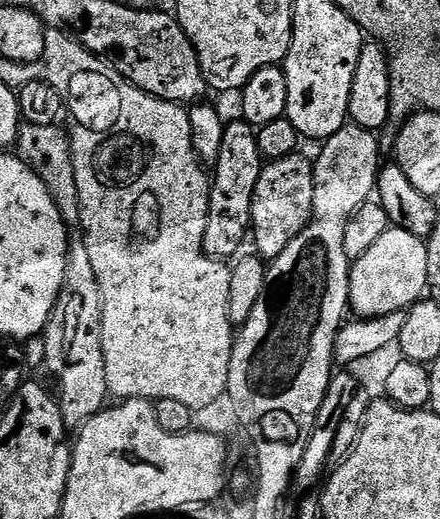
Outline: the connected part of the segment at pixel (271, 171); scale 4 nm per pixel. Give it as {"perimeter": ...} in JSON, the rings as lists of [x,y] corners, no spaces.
{"perimeter":[[[295,152],[284,156],[275,162],[266,162],[260,172],[260,180],[256,180],[256,192],[252,196],[252,246],[254,246],[263,259],[273,260],[304,232],[308,220],[312,216],[312,192],[314,191],[314,164],[308,157],[301,158],[301,153]]]}

